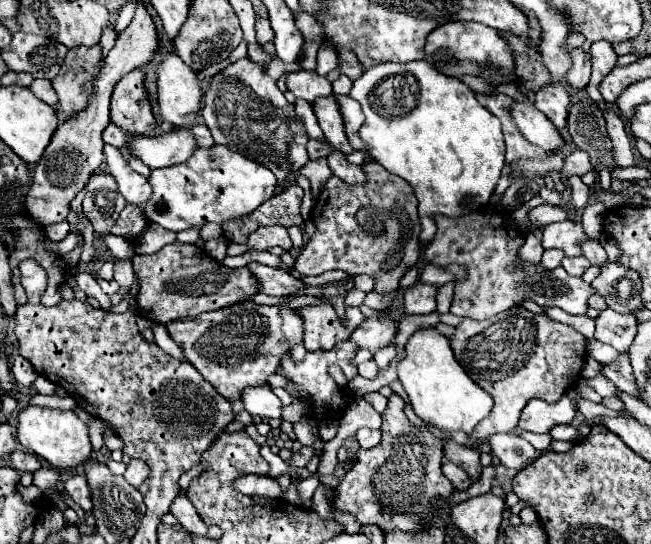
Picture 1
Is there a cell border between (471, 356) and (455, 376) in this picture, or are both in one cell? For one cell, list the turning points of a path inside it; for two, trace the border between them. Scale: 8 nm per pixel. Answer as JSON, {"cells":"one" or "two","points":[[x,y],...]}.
{"cells":"two","points":[[448,337],[458,364],[464,368],[468,376],[478,386],[489,392],[494,399],[494,407],[490,415],[485,417],[476,427]]}

